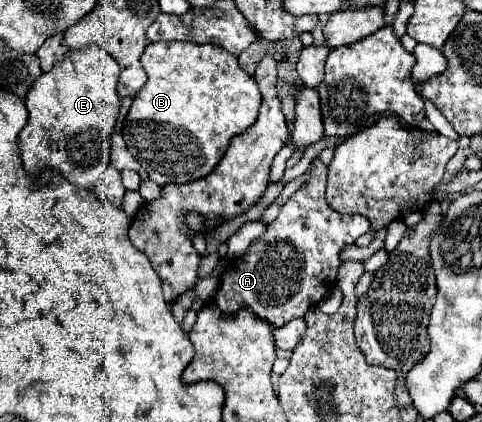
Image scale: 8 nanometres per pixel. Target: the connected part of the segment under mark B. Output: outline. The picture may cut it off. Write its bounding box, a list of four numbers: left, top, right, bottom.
[122,42,260,186]

